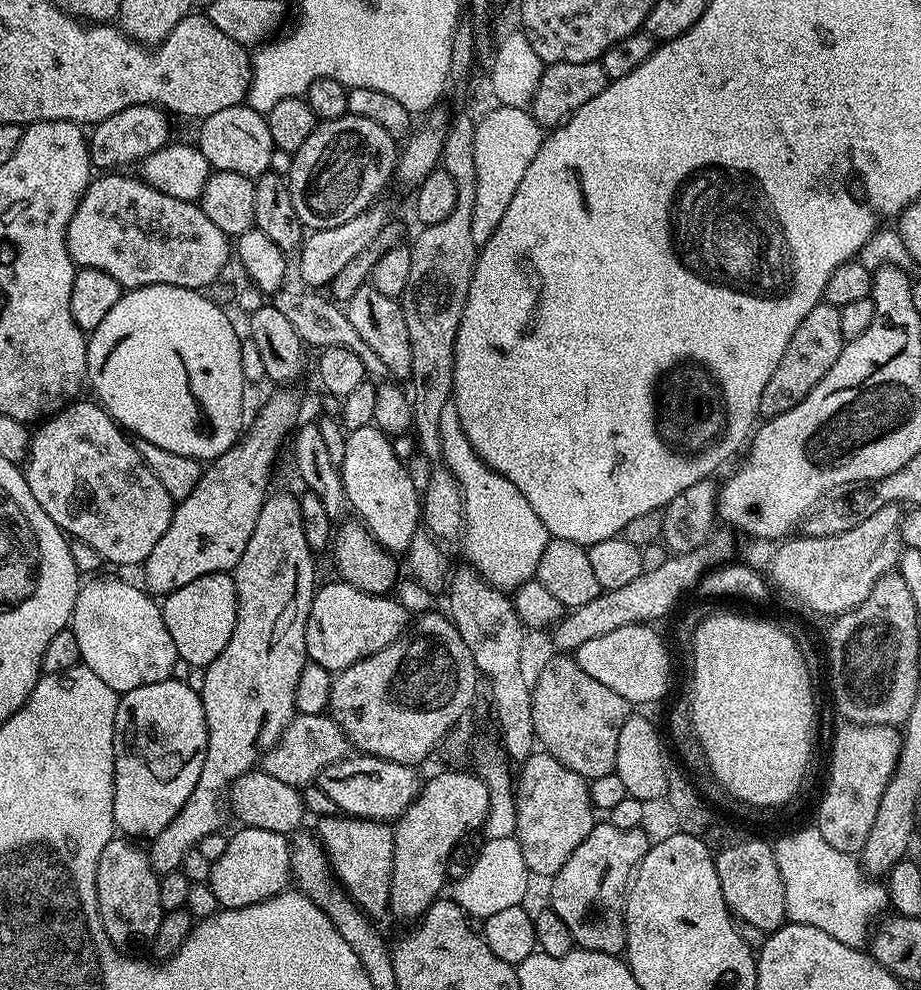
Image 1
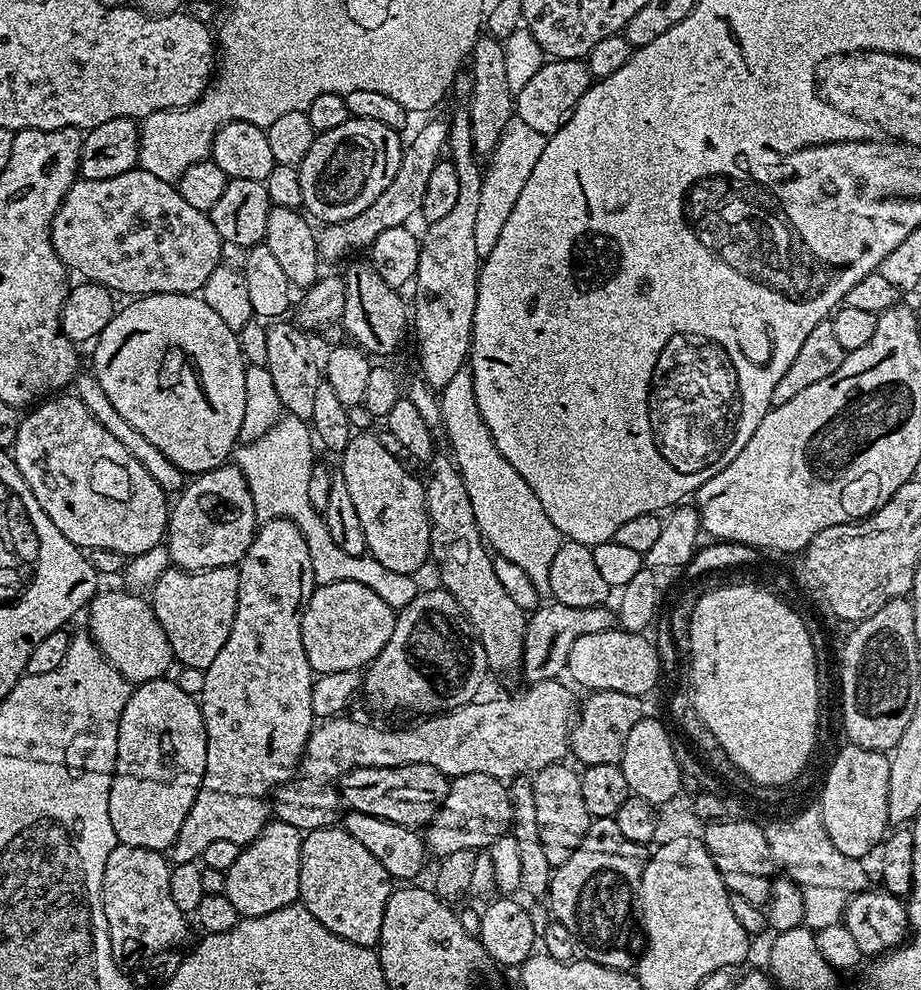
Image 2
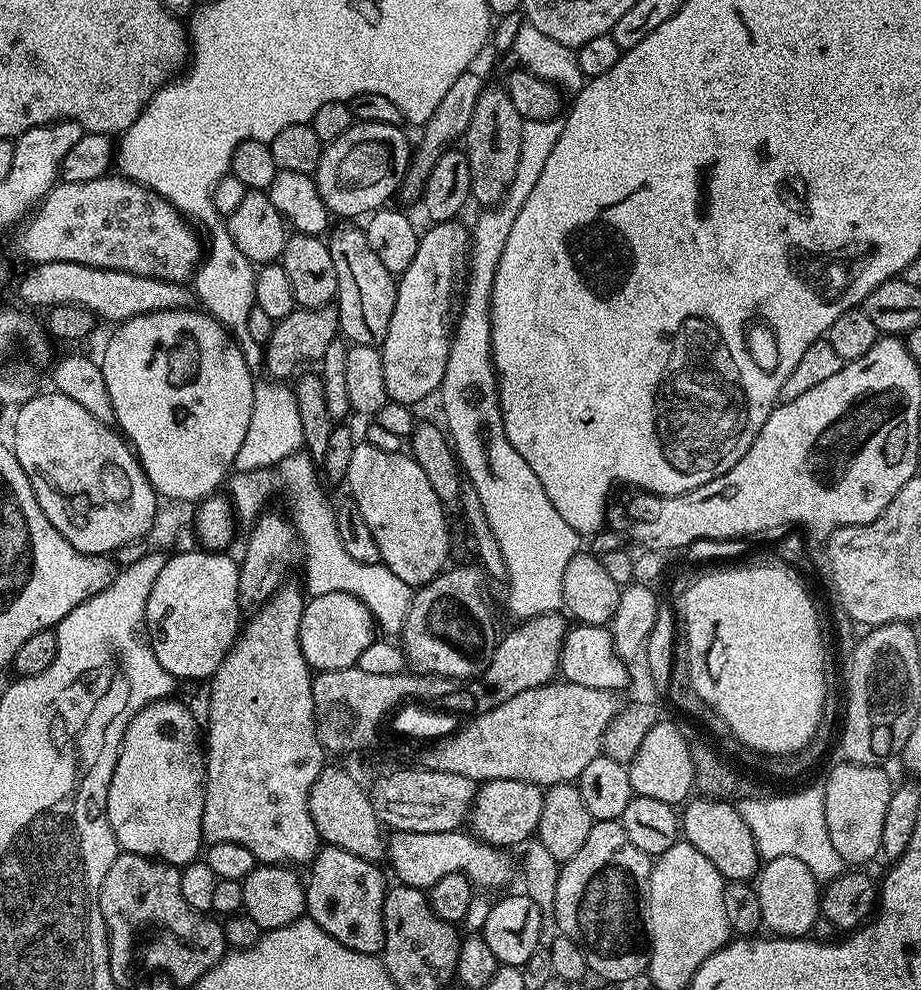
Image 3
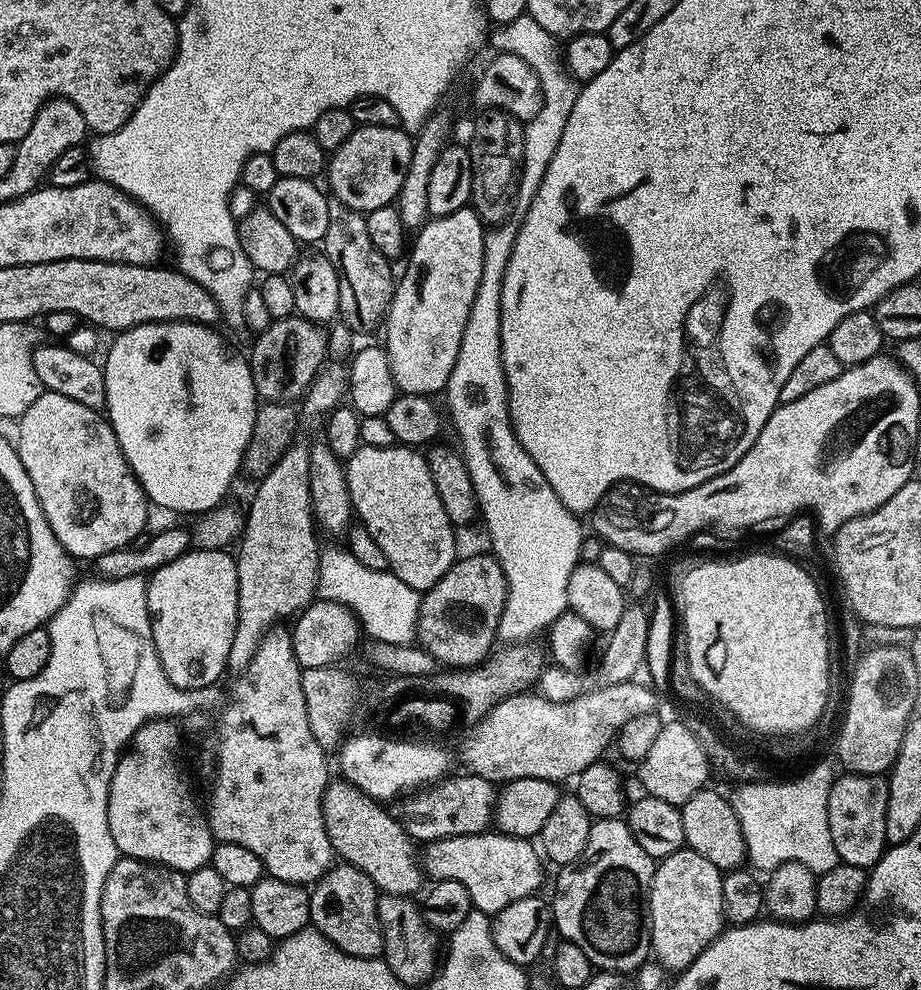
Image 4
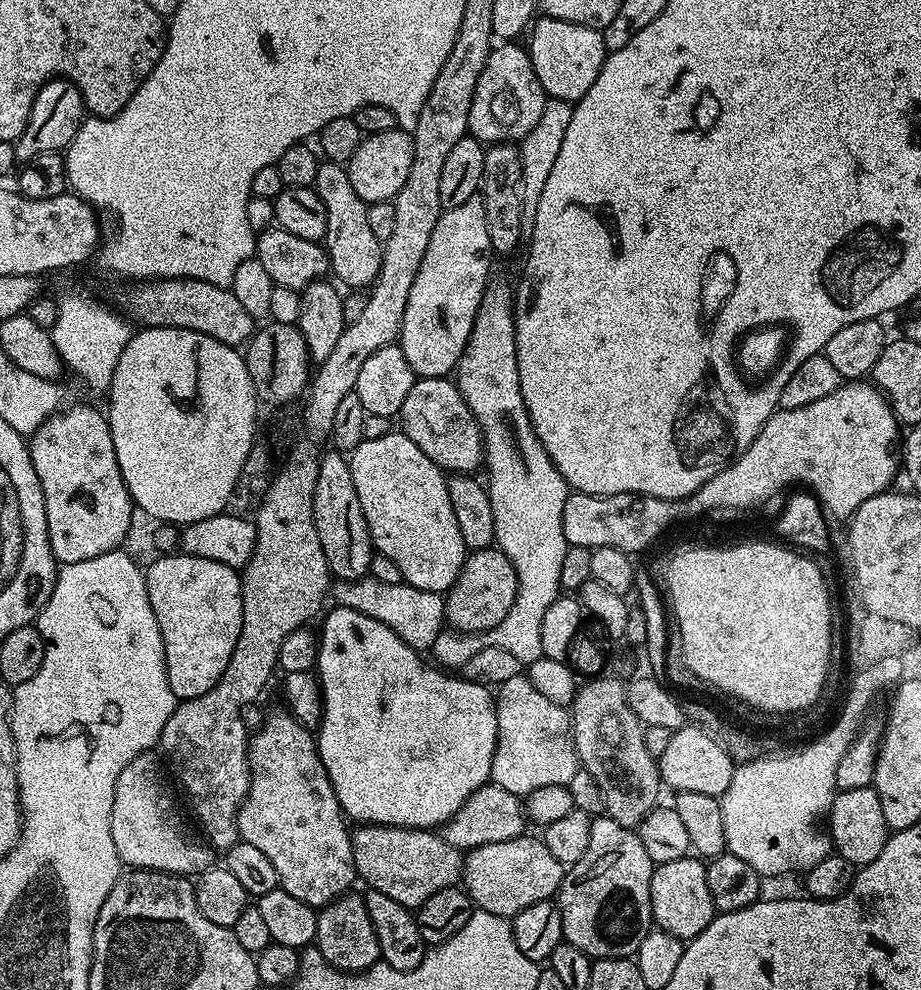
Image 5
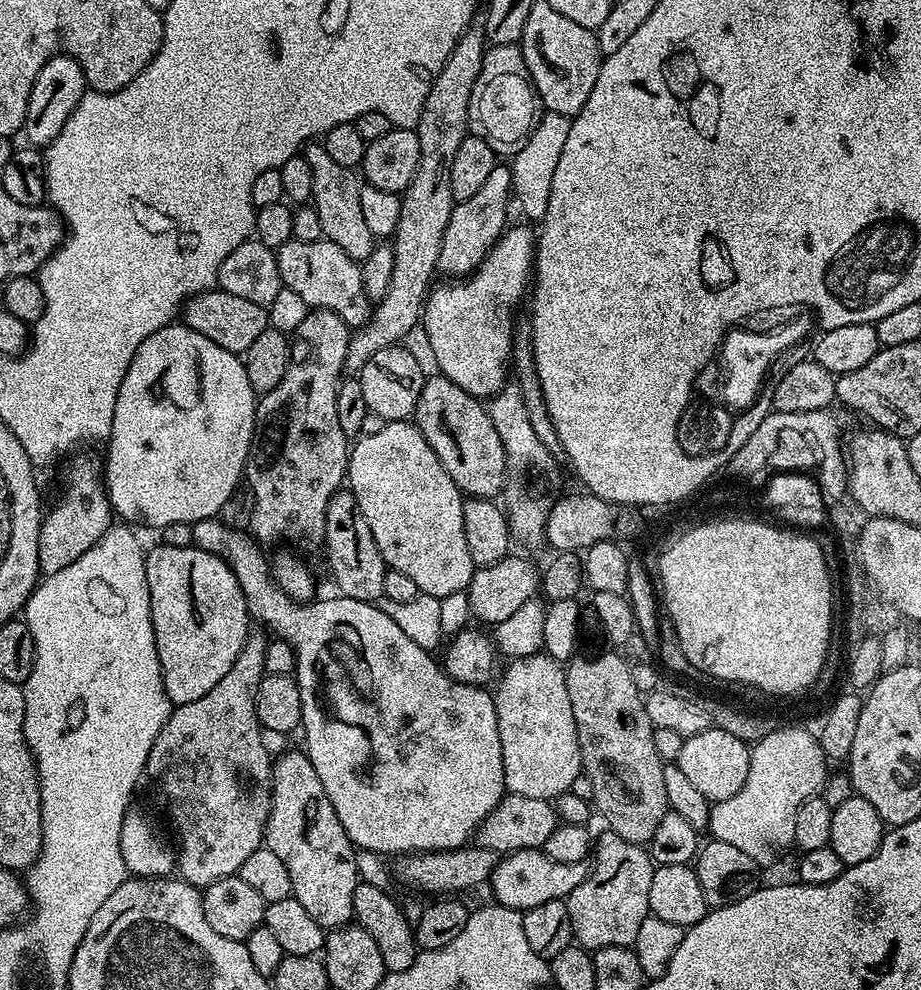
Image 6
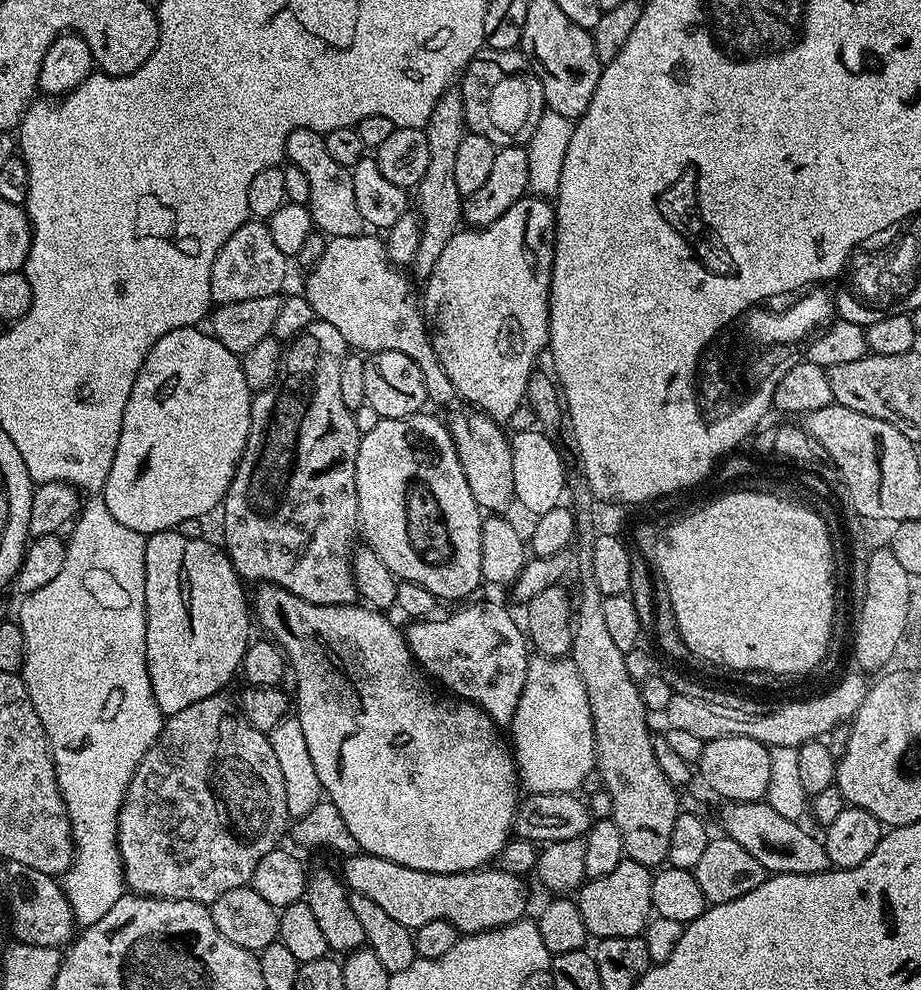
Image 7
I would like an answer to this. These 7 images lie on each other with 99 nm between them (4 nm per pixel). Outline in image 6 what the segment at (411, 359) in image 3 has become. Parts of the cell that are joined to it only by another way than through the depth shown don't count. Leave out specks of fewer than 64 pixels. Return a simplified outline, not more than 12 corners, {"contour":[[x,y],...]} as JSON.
{"contour":[[498,162],[452,209],[437,269],[484,261],[506,231],[511,167]]}

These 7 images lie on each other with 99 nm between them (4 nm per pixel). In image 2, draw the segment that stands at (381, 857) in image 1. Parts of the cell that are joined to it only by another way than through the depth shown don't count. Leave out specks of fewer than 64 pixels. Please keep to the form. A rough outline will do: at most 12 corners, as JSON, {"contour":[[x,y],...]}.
{"contour":[[343,826],[303,833],[299,903],[375,949],[394,891]]}

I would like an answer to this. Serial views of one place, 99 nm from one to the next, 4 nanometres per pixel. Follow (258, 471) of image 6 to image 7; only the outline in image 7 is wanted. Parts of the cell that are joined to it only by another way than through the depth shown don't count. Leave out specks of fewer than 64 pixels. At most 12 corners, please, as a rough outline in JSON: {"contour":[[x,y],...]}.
{"contour":[[313,318],[224,496],[241,581],[354,604],[348,343]]}

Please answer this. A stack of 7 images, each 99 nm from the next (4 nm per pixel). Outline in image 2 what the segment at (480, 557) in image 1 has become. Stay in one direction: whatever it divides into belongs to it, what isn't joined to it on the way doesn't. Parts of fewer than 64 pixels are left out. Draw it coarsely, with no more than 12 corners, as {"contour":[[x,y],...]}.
{"contour":[[471,371],[438,397],[480,535],[547,589],[562,543],[498,454]]}

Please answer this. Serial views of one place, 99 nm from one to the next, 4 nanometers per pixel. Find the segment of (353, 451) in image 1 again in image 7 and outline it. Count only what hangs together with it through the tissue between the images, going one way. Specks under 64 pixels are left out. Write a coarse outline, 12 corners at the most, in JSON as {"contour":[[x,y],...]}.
{"contour":[[447,423],[360,437],[359,531],[397,581],[464,602],[482,509]]}

